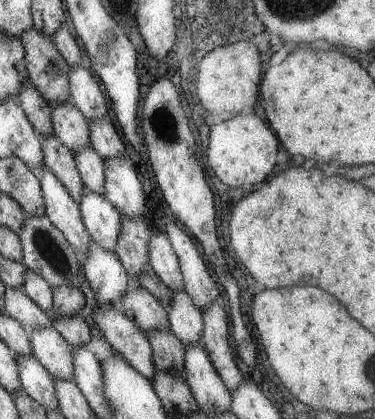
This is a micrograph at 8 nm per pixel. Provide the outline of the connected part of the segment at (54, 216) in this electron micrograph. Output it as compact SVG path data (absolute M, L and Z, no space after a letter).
M42 165L32 167L31 170L39 176L46 216L50 223L62 231L64 239L74 248L78 257L84 257L92 245L92 240L82 221L78 203L72 199L66 187L56 179L56 175L52 175L48 167Z

